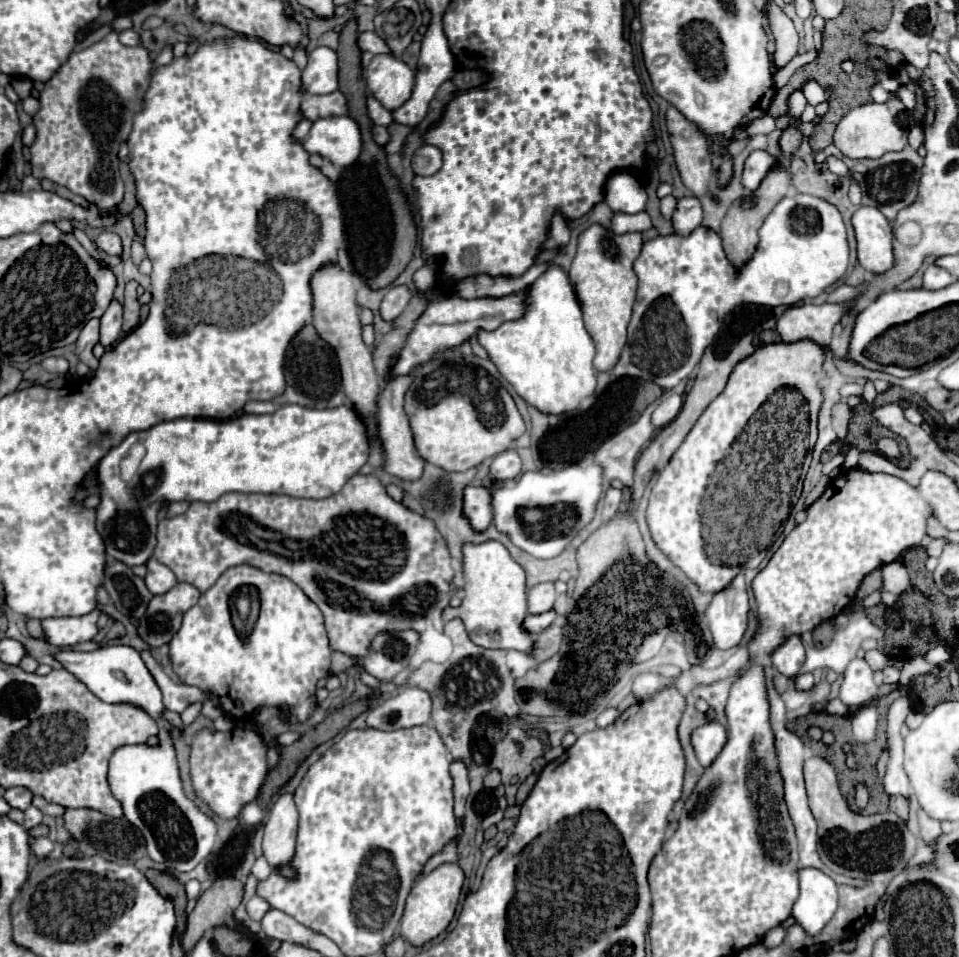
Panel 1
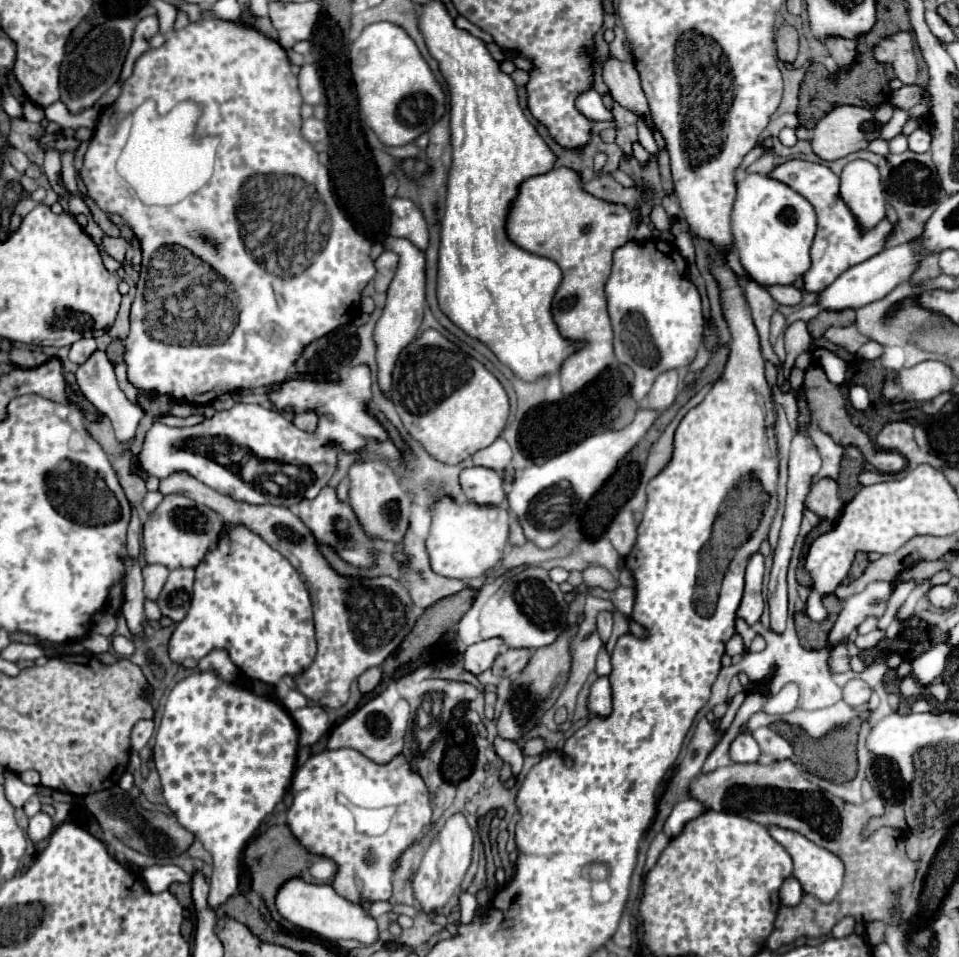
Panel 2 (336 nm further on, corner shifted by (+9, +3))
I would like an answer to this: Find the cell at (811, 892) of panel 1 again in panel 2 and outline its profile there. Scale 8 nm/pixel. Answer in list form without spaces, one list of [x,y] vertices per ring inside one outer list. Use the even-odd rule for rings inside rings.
[[[771,827],[769,833],[771,833],[771,837],[773,837],[777,843],[781,843],[781,845],[787,849],[787,853],[791,855],[793,867],[795,867],[795,869],[793,869],[793,877],[801,883],[803,891],[809,893],[809,895],[813,895],[813,897],[817,897],[821,903],[833,901],[833,897],[839,893],[839,889],[841,889],[841,885],[843,885],[843,863],[841,863],[841,859],[839,859],[835,853],[831,853],[831,851],[823,849],[823,847],[817,847],[815,843],[811,843],[809,839],[805,839],[803,835],[795,833],[795,831]]]

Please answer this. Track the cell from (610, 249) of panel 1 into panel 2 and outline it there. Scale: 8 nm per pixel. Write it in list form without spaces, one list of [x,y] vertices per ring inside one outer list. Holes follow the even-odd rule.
[[[559,167],[545,175],[527,179],[509,211],[507,233],[509,239],[541,257],[553,259],[561,271],[563,281],[553,299],[553,315],[563,337],[587,339],[589,347],[571,355],[561,367],[563,393],[575,393],[593,381],[603,369],[613,363],[613,329],[609,323],[605,281],[611,273],[613,249],[629,241],[631,213],[621,205],[607,205],[601,199],[585,193],[579,175],[571,169]]]

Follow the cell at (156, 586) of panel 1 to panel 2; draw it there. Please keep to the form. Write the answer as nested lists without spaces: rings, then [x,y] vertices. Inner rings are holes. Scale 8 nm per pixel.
[[[145,565],[143,567],[143,579],[145,579],[145,597],[147,599],[157,599],[165,581],[167,581],[169,569],[163,565]]]

